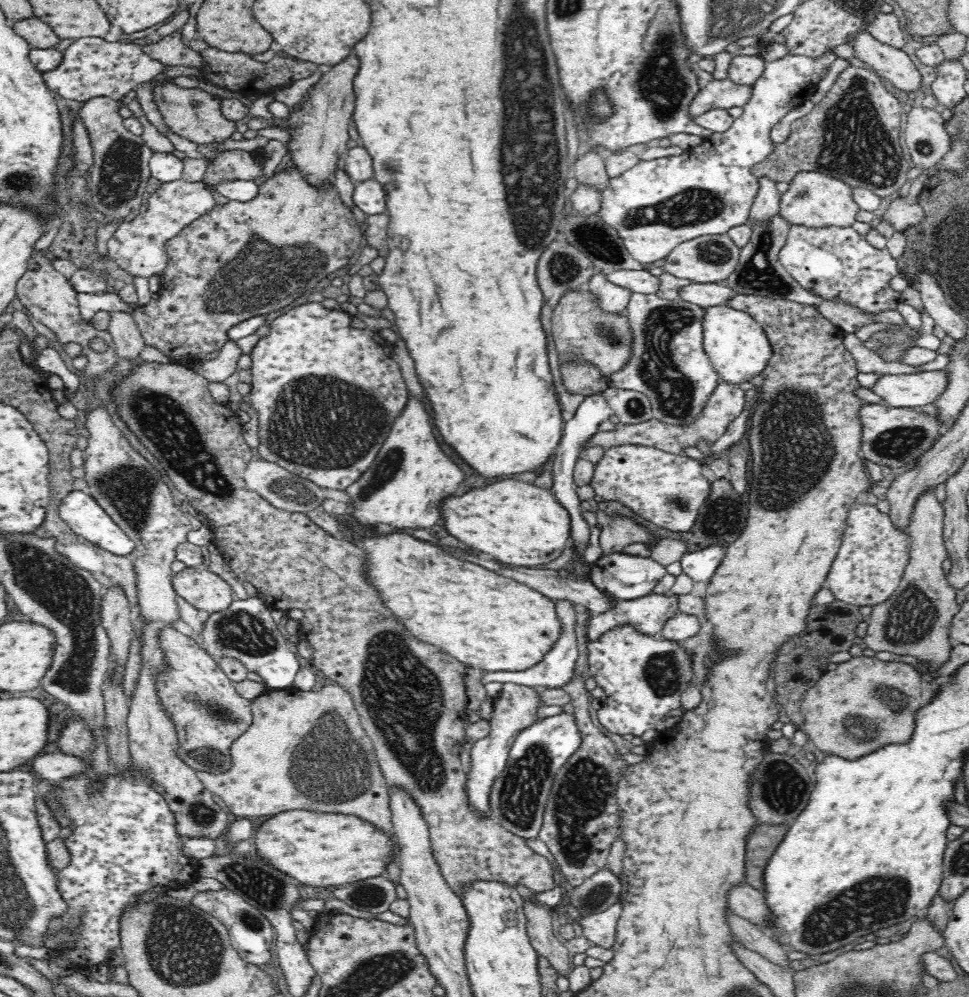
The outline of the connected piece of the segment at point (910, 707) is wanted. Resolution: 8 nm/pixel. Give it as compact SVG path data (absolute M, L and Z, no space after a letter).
M860 655L837 664L837 668L829 670L810 688L802 699L801 711L805 722L800 726L815 744L816 748L830 752L845 759L858 760L874 752L886 744L906 744L912 738L916 728L916 713L924 706L920 700L922 674L925 673L925 662L918 661L921 669L902 661L882 661L875 657Z

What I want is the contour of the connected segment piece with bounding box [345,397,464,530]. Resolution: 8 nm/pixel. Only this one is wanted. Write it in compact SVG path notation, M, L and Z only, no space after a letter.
M410 397L404 410L394 419L390 432L372 462L372 466L345 491L351 498L350 515L352 515L362 526L378 526L379 524L390 524L395 529L405 530L406 528L430 528L440 520L438 502L450 494L456 492L460 482L464 480L462 468L442 450L440 442L436 440L436 432L432 426L430 412L424 404L424 400L416 400Z

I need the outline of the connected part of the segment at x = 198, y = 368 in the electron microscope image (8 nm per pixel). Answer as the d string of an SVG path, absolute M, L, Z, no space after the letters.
M228 340L219 350L218 357L206 361L200 360L193 367L193 371L201 374L208 382L223 382L236 372L240 356L242 356L240 348L234 341Z

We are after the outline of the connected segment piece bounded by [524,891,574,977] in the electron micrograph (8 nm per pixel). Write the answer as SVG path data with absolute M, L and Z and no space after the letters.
M532 891L533 901L524 899L524 913L528 917L526 929L530 935L530 943L538 956L544 956L559 972L559 976L568 977L574 966L568 949L556 939L552 930L552 915L544 904L539 902L536 893Z

